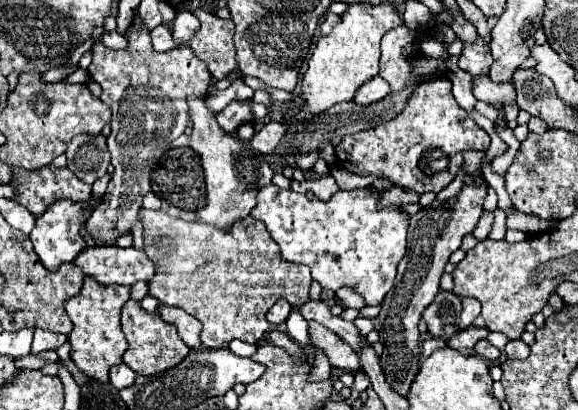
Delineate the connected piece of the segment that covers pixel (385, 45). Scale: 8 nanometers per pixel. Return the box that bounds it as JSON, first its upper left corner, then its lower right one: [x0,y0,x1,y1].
[379,25,415,91]

